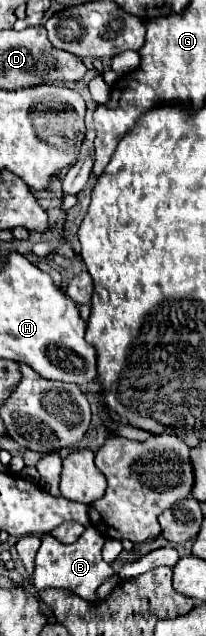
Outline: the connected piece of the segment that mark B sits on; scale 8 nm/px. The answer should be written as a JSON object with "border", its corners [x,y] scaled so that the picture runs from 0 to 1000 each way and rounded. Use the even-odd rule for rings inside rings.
{"border":[[[417,829],[417,835],[340,857],[291,854],[252,841],[204,841],[194,851],[204,851],[204,857],[175,869],[175,888],[165,888],[165,904],[155,904],[165,923],[184,929],[204,929],[204,926],[340,926],[350,932],[388,936],[398,942],[456,945],[466,926],[553,904],[544,888],[524,888],[495,879],[505,844],[456,829]]]}

